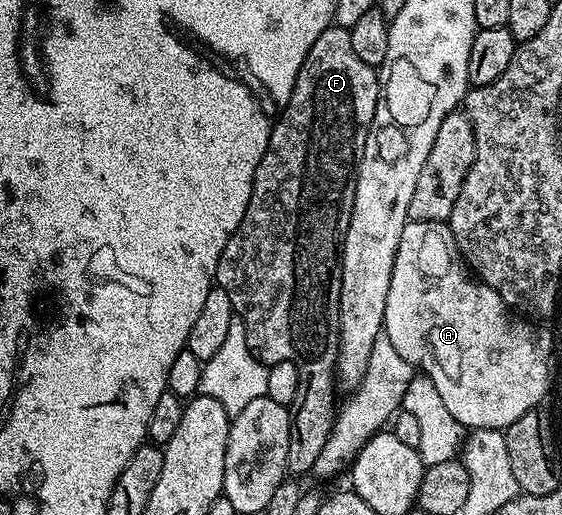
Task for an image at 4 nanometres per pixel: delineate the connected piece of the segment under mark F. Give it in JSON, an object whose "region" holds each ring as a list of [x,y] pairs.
{"region":[[[334,24],[328,26],[325,32],[321,32],[321,36],[317,36],[313,48],[309,48],[309,56],[305,56],[305,64],[301,64],[297,80],[286,99],[288,102],[287,107],[283,110],[283,115],[274,119],[267,151],[261,164],[257,164],[249,208],[245,208],[245,216],[241,220],[237,232],[233,232],[229,244],[225,244],[225,252],[221,252],[221,260],[217,264],[215,285],[225,288],[225,292],[229,296],[229,304],[233,304],[238,321],[243,323],[243,333],[247,335],[247,346],[255,353],[255,357],[264,364],[292,361],[299,369],[299,395],[293,406],[293,441],[289,444],[289,456],[287,457],[287,473],[291,476],[299,476],[295,474],[310,475],[312,473],[317,456],[325,447],[325,442],[329,440],[330,432],[336,422],[335,390],[337,391],[337,379],[335,365],[339,355],[339,297],[341,296],[341,272],[343,271],[343,241],[345,240],[345,232],[349,228],[351,209],[355,203],[355,171],[359,169],[359,160],[365,148],[367,133],[371,130],[371,121],[380,100],[380,71],[376,67],[365,64],[365,60],[361,60],[357,56],[357,52],[353,52],[353,40],[348,27]]]}

